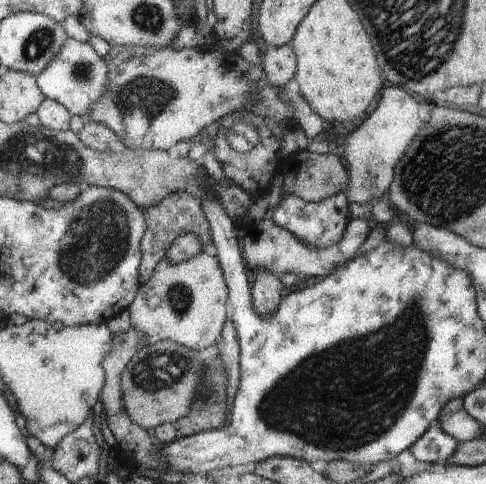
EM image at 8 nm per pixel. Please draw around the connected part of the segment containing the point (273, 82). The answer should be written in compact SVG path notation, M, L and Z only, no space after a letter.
M262 46L260 66L264 70L265 80L273 88L283 88L294 78L296 58L290 46Z

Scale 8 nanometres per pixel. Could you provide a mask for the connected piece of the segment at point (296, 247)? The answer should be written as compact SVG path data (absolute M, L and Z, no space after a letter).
M271 218L252 223L247 229L248 232L242 239L244 244L243 259L250 276L254 275L257 270L267 270L273 276L293 272L293 274L300 274L302 277L326 277L329 276L329 272L333 272L335 266L353 260L370 231L365 219L349 218L339 242L329 246L329 248L311 248L311 246L303 244L301 240L297 240L297 237L293 236L288 230L277 226Z

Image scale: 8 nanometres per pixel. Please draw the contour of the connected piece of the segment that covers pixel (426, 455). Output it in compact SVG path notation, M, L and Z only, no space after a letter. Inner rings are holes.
M432 423L409 450L415 460L429 464L442 464L457 448L457 444L458 442L455 442L451 436L447 436L436 423Z

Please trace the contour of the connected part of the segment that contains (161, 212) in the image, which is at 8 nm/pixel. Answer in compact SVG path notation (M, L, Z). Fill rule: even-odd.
M173 192L161 200L159 204L148 208L142 208L145 220L147 220L147 232L142 240L142 264L139 272L141 284L147 284L157 265L163 260L164 252L168 251L173 242L179 236L184 234L195 234L199 244L202 245L202 252L215 256L215 247L213 246L211 235L209 234L209 225L201 207L199 200L187 192Z

